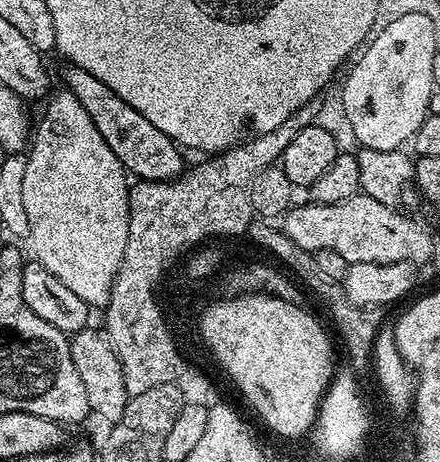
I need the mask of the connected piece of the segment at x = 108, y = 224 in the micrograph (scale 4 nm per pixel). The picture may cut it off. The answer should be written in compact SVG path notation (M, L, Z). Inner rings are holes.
M67 89L57 90L45 104L46 111L36 129L30 137L28 150L26 153L26 172L23 180L23 200L24 208L28 216L28 223L30 229L29 242L32 243L32 249L35 253L33 255L37 262L40 262L42 266L49 269L50 273L57 277L58 281L62 282L62 285L68 286L69 290L73 290L75 294L82 301L86 301L89 308L100 309L107 306L110 293L112 292L113 283L117 277L117 271L120 268L122 257L126 249L126 238L129 237L129 193L130 179L124 166L118 157L115 157L114 153L110 150L110 145L107 145L106 141L102 138L102 133L95 128L93 121L87 116L86 109L83 108L78 102L78 97L75 97Z

